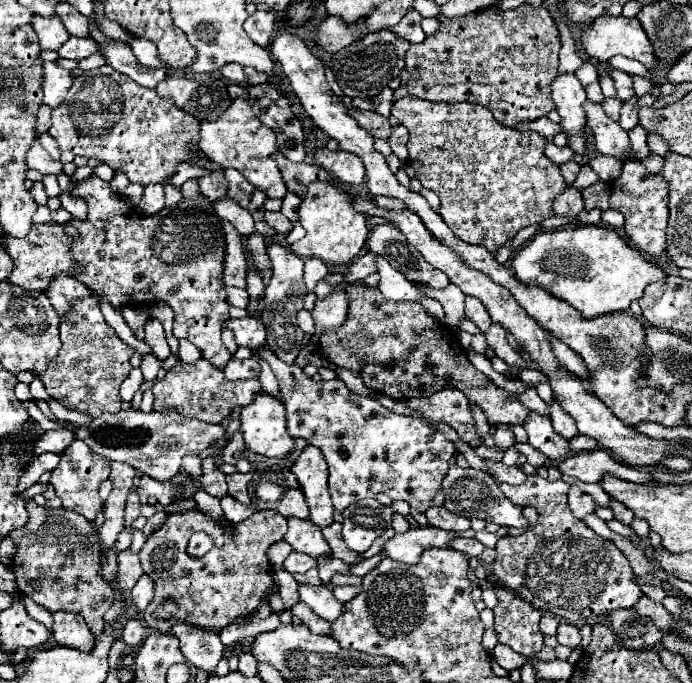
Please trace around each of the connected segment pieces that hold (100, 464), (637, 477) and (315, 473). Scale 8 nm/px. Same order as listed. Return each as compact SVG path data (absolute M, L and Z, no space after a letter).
M74 439L74 443L60 455L60 463L52 471L50 485L56 489L56 495L62 499L64 509L76 511L86 519L96 519L96 515L104 509L104 501L98 495L98 487L102 481L106 481L108 475L110 475L110 461L92 453L84 441Z
M594 449L594 451L582 451L582 453L574 453L570 457L566 457L558 469L562 471L562 475L570 475L576 477L582 483L600 483L602 475L610 473L618 479L630 481L630 483L656 483L656 479L652 477L652 473L618 463L608 451L604 449Z
M308 445L298 461L292 465L290 469L296 479L298 485L306 497L306 503L310 507L310 521L316 523L320 529L328 527L330 523L334 523L334 505L330 501L330 493L328 493L328 467L326 461L322 457L322 453L318 451L318 447Z

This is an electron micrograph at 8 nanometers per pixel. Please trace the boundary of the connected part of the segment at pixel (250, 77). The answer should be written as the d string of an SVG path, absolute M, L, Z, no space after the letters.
M244 67L244 75L246 75L246 83L248 83L248 85L268 83L268 75L266 75L266 73L258 73L258 71L254 71L254 67Z

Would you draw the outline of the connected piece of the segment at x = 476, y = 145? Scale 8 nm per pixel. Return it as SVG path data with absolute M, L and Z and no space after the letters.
M402 97L392 105L392 115L410 131L408 163L420 183L440 197L440 217L454 235L470 245L484 245L496 253L514 235L532 223L552 217L552 201L564 193L566 183L558 165L544 157L546 139L536 131L516 131L500 125L494 115L474 103L432 103L416 97Z

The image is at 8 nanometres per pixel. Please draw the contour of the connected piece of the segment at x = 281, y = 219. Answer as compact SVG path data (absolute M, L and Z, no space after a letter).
M266 211L266 213L264 213L264 217L266 217L268 225L270 225L270 227L274 227L278 233L290 233L292 223L290 223L282 213L270 213L270 211Z

